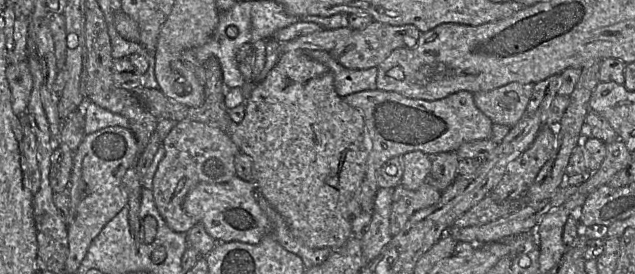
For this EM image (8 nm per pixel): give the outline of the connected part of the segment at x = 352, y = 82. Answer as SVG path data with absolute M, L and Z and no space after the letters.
M308 50L305 54L326 65L334 76L334 87L337 94L344 98L349 94L365 90L375 90L377 68L351 70L339 64L327 51Z

